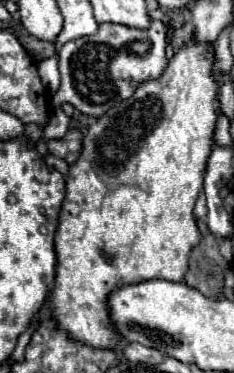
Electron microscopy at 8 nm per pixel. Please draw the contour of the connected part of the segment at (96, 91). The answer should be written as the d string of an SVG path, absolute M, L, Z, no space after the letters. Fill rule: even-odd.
M154 20L148 30L136 30L122 24L100 24L100 30L90 38L78 38L66 42L58 52L62 84L60 90L52 96L56 116L50 116L48 124L44 126L42 138L52 140L64 136L66 114L60 108L62 102L72 104L82 114L102 116L110 108L128 100L142 82L160 78L168 64L164 48L166 48L166 24L158 20ZM126 44L142 44L142 56L140 50L138 52L136 48L130 50Z

